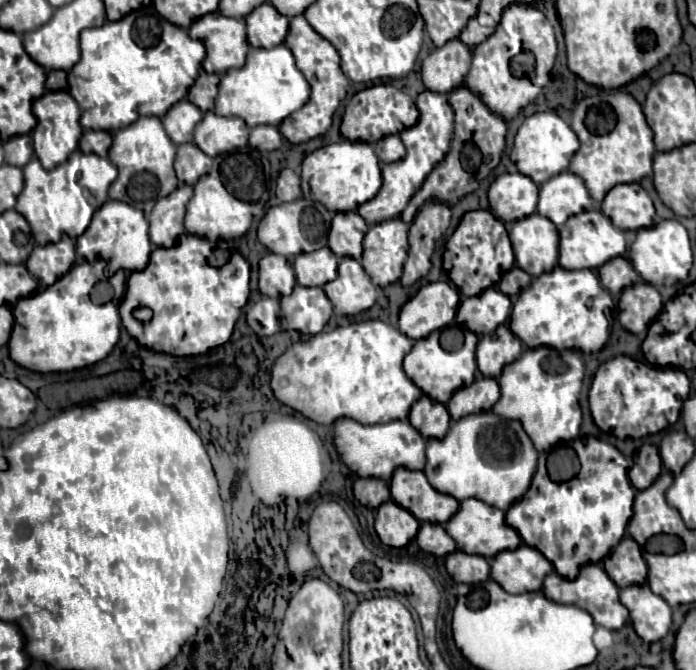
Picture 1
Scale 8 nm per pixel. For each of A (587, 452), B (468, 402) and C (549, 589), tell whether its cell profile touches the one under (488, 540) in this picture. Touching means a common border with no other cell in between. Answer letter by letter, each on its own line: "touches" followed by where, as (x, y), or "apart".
A: touches (513, 528)
B: apart
C: apart

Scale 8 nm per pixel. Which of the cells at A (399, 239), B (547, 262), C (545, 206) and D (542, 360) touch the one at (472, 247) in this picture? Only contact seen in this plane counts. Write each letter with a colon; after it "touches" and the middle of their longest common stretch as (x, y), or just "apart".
A: apart
B: touches (511, 245)
C: apart
D: apart

